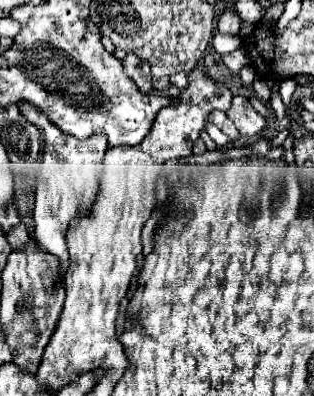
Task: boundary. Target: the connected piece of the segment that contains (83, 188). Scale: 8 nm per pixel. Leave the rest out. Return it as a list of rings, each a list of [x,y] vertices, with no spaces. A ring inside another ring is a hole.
[[[19,105],[21,113],[25,115],[27,121],[37,125],[43,131],[43,163],[37,179],[37,199],[35,199],[35,239],[37,243],[53,253],[61,261],[61,273],[67,271],[69,267],[69,253],[67,253],[67,241],[65,233],[69,229],[71,219],[79,217],[79,211],[85,209],[87,205],[93,205],[93,199],[97,195],[97,179],[93,177],[93,165],[99,165],[105,149],[107,149],[107,137],[101,135],[91,135],[83,141],[69,137],[61,133],[51,121],[47,121],[47,115],[39,113],[31,105]]]

